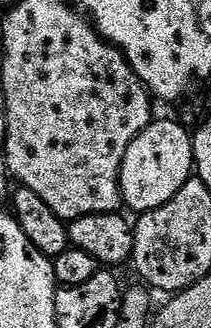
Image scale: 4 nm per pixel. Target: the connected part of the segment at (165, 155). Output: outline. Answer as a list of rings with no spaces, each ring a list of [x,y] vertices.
[[[155,118],[140,134],[134,138],[132,145],[124,153],[120,169],[120,189],[123,204],[131,207],[134,213],[145,213],[160,209],[194,175],[194,158],[192,157],[192,135],[178,123],[170,119]]]

